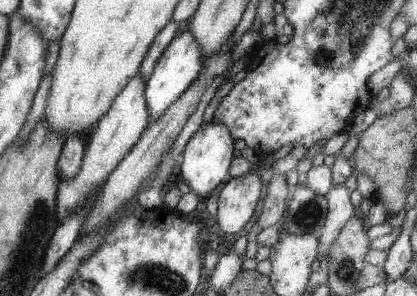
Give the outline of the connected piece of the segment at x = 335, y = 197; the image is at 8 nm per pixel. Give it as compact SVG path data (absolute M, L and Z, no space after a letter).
M343 182L341 184L333 184L324 197L328 213L324 227L317 234L321 252L330 247L330 244L335 240L337 233L347 222L347 219L357 212L351 206L350 194Z

